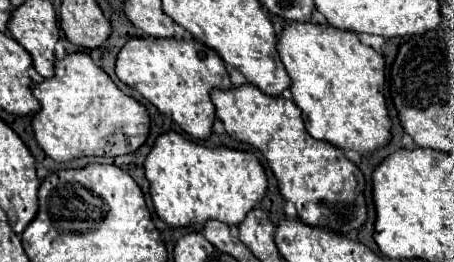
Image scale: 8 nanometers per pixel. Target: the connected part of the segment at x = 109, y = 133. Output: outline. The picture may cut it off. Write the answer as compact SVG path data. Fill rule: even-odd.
M71 52L65 58L57 60L55 76L33 84L31 92L41 106L39 112L31 116L35 140L43 148L43 152L55 162L69 162L71 158L81 156L123 156L135 152L149 134L149 116L145 106L133 96L127 96L99 66L95 66L87 52Z

